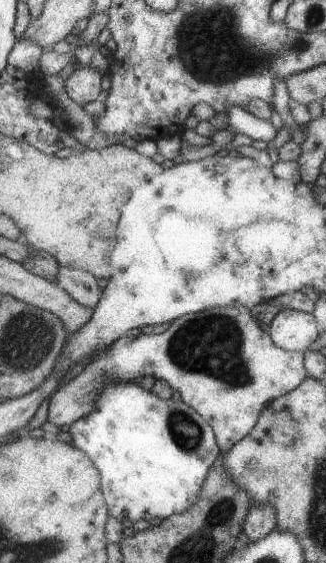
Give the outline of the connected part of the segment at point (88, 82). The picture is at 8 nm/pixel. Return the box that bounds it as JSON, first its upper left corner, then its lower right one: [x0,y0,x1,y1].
[64,65,99,106]

